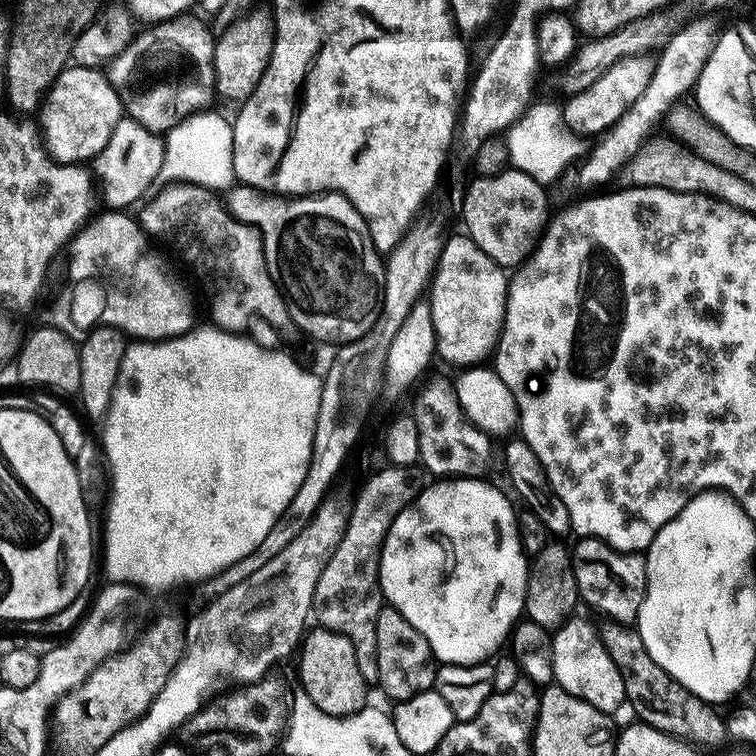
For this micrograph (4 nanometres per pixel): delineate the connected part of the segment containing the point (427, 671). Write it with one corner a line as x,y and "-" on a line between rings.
391,606
381,607
376,623
378,634
378,687
392,699
392,702
409,700
414,694
429,691
436,683
438,661
432,655
432,647

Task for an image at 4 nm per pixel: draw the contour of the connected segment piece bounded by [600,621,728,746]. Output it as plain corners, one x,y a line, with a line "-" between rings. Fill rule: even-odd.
609,621
606,624
600,630
603,644
622,674
625,701
641,723
701,745
712,746
727,739
725,719
722,714
720,716
717,713
717,707
688,692
684,686
666,674
646,650
645,643
635,627
617,621

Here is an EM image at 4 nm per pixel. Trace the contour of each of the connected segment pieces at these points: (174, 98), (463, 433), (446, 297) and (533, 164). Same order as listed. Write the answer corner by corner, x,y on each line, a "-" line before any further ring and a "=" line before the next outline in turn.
185,14
173,20
153,23
144,33
136,34
124,50
113,57
106,68
108,80
120,95
123,111
131,119
137,120
157,134
166,134
188,116
201,113
213,107
212,99
217,99
214,33
207,23
199,20
199,15
=
431,376
419,385
420,393
410,408
410,414
418,426
418,454
419,463
424,464
423,471
433,472
436,478
483,477
492,454
493,441
482,429
468,423
458,402
455,383
444,376
=
466,234
449,235
441,256
436,262
435,273
430,283
430,303
432,305
432,321
436,331
436,351
439,359
448,364
459,366
480,366
484,360
496,351
496,343
500,341
500,331
504,329
504,311
508,301
509,273
495,264
478,245
=
532,102
519,118
506,129
508,159
518,172
530,174
539,184
551,186
572,160
579,161
589,151
587,139
581,138
564,121
561,105

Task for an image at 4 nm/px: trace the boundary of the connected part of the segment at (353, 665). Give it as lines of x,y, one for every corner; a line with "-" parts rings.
313,627
305,635
299,649
300,684
299,687
322,710
331,716
353,716
369,703
369,681
362,678
358,670
358,658
354,658
354,646
350,638
329,628

